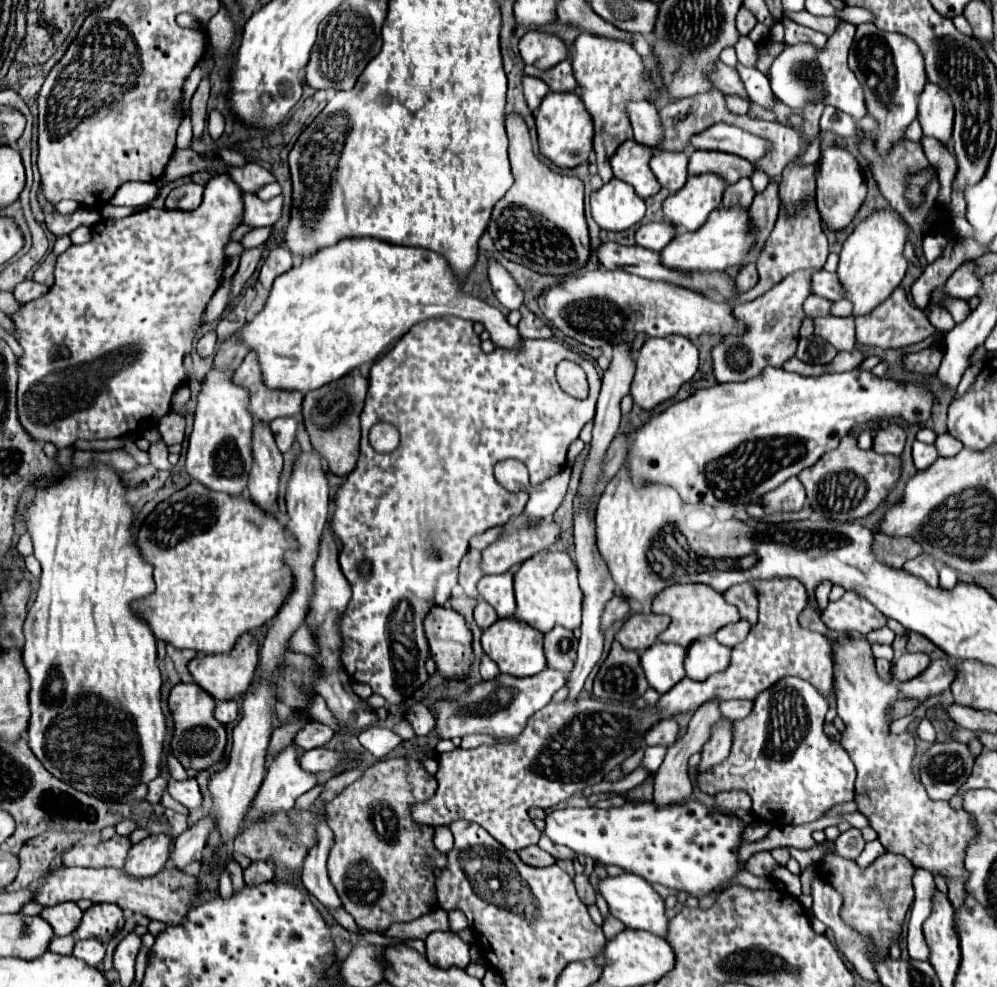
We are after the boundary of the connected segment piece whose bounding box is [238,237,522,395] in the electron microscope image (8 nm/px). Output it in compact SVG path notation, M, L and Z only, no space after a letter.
M370 237L344 239L334 247L320 249L316 255L306 257L300 267L292 267L288 273L276 277L264 309L240 329L238 341L258 355L262 383L268 389L300 391L306 395L308 391L338 381L364 363L372 363L390 345L390 341L402 337L422 319L438 315L458 315L462 319L478 321L490 333L496 347L510 351L522 349L522 335L496 307L458 291L456 277L442 255L418 247L390 245Z

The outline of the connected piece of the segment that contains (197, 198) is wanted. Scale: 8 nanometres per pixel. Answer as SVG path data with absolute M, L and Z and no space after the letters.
M198 183L178 185L166 197L166 209L176 209L176 211L198 209L198 205L202 203L202 193L204 193L204 187Z

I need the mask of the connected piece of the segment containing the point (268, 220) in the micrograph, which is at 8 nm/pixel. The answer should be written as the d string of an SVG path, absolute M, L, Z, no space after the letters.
M244 193L244 213L242 213L242 223L250 225L252 229L258 227L272 227L282 213L282 195L270 199L270 201L260 201L254 193Z

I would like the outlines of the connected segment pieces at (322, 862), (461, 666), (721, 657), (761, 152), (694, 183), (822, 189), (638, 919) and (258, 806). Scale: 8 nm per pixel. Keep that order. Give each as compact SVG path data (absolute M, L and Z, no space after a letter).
M322 819L318 825L318 845L310 849L310 855L304 861L302 883L304 887L326 907L326 909L342 909L342 901L338 901L338 893L334 885L330 885L330 877L326 873L326 859L332 845L330 829Z
M434 607L426 615L424 621L428 645L432 659L446 679L466 679L470 675L472 663L474 663L474 651L472 651L472 631L466 627L466 621L460 613L456 613L450 607Z
M700 637L688 647L688 655L684 661L686 677L694 681L706 681L710 675L720 673L730 663L730 647L724 647L716 641L716 637Z
M716 123L716 125L708 127L706 131L694 135L690 139L690 145L694 149L732 153L732 155L744 157L752 163L758 161L760 157L764 157L770 149L770 143L766 139L746 133L740 127L734 127L728 123Z
M712 173L688 177L686 185L662 203L664 221L678 231L698 231L706 223L706 217L720 205L724 187L724 179Z
M826 147L816 163L816 203L824 223L838 231L850 225L866 197L866 183L860 171L860 163L852 153L840 147Z
M624 873L624 875L608 877L608 879L600 881L598 889L600 889L600 893L604 895L604 899L608 903L610 913L614 917L618 917L626 927L650 931L652 935L658 935L658 937L666 935L668 917L666 917L664 899L652 889L652 885L646 879L642 879L638 875L632 875L632 873Z
M294 743L286 745L282 751L276 751L276 753L274 753L272 763L270 763L270 767L268 767L268 773L266 773L266 777L264 777L264 783L262 783L262 787L260 787L260 791L258 791L254 803L252 803L250 811L248 811L246 823L258 821L264 813L270 813L270 811L290 809L290 807L294 805L294 801L296 801L302 793L310 791L316 783L318 783L318 775L307 773L304 769L300 769L300 765L298 765L298 753L296 753Z

